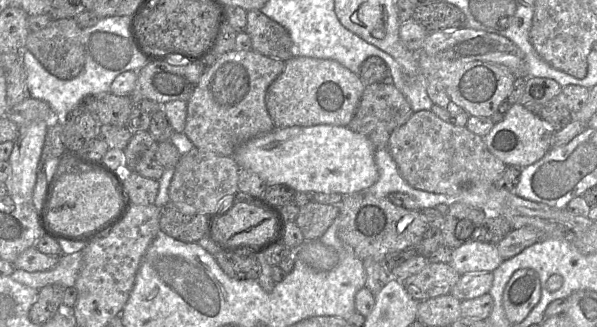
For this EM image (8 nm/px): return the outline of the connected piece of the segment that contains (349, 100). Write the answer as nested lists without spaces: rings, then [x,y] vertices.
[[[292,57],[285,61],[282,73],[269,85],[265,95],[267,111],[275,128],[315,125],[347,126],[363,94],[365,85],[360,77],[332,59]]]

